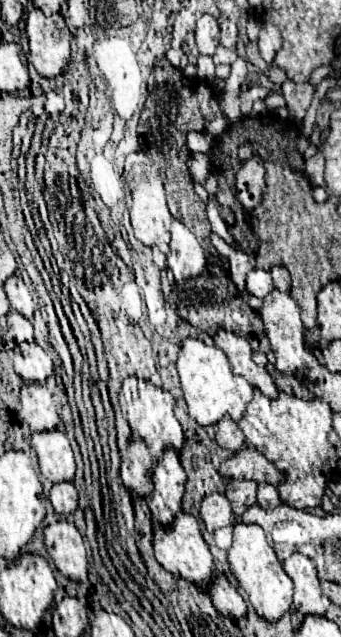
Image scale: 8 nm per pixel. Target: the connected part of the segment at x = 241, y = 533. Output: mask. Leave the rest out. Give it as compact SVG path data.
M256 523L234 525L234 541L232 541L232 547L228 549L228 563L260 617L268 621L278 621L290 609L292 589L294 589L292 579L282 569L282 563L278 561L274 549L268 545L260 525Z

